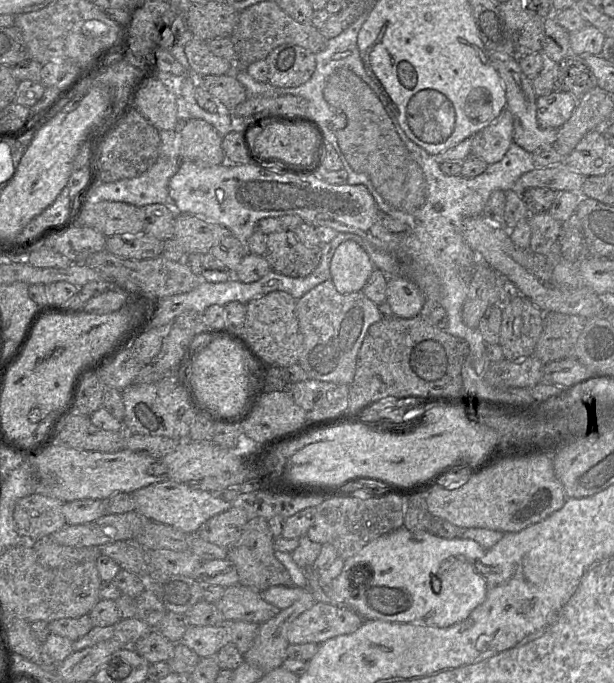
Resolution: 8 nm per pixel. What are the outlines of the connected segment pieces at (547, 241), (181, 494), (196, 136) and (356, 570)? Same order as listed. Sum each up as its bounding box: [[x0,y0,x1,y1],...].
[[529,212,562,257],[132,479,232,534],[180,118,226,166],[327,526,486,627]]

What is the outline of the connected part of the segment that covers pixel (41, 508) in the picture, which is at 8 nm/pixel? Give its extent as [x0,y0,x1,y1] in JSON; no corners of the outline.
[13,493,67,541]

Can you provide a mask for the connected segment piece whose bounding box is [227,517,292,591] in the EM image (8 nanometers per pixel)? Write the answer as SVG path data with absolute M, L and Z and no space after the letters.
M263 517L249 519L241 536L228 547L229 559L236 567L239 584L264 591L271 586L290 586L291 577L286 567L275 557L274 537L270 531L268 520Z

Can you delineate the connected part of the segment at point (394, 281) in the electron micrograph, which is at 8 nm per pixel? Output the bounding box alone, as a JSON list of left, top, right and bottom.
[386,276,425,318]

